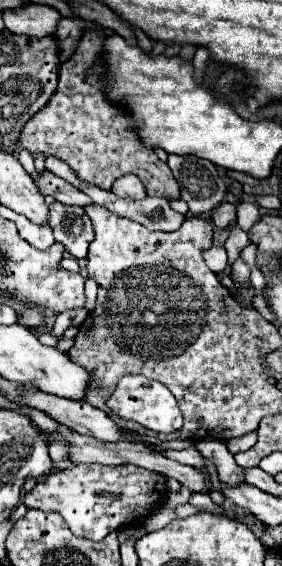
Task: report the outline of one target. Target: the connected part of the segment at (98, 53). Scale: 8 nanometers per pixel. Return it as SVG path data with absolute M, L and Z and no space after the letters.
M102 31L84 33L76 53L60 67L58 89L52 95L50 103L26 123L20 135L20 145L22 149L28 149L32 157L42 153L44 157L66 161L80 179L100 189L110 189L118 177L134 173L144 183L150 197L164 197L170 201L180 199L178 183L172 177L172 171L156 157L152 149L140 143L136 131L128 129L128 125L132 125L130 115L104 97L104 37L106 35Z

